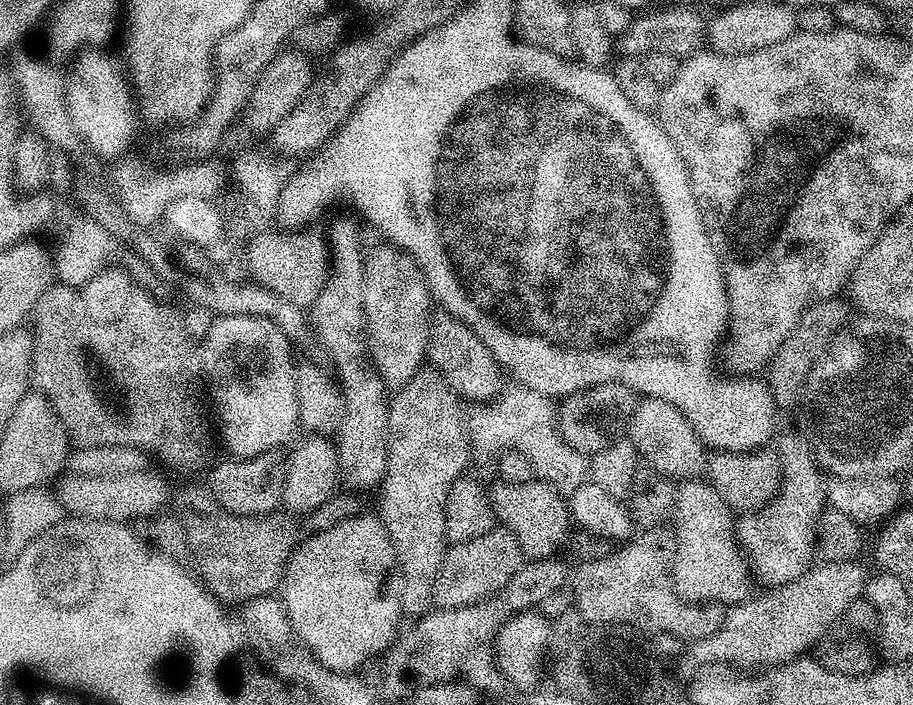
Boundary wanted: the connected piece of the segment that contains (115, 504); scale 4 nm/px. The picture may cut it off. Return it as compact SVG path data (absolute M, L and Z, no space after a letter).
M152 470L122 474L116 477L69 475L69 480L59 481L60 489L54 496L65 513L85 520L114 520L136 522L141 518L151 518L161 511L164 503L169 503L168 484Z

